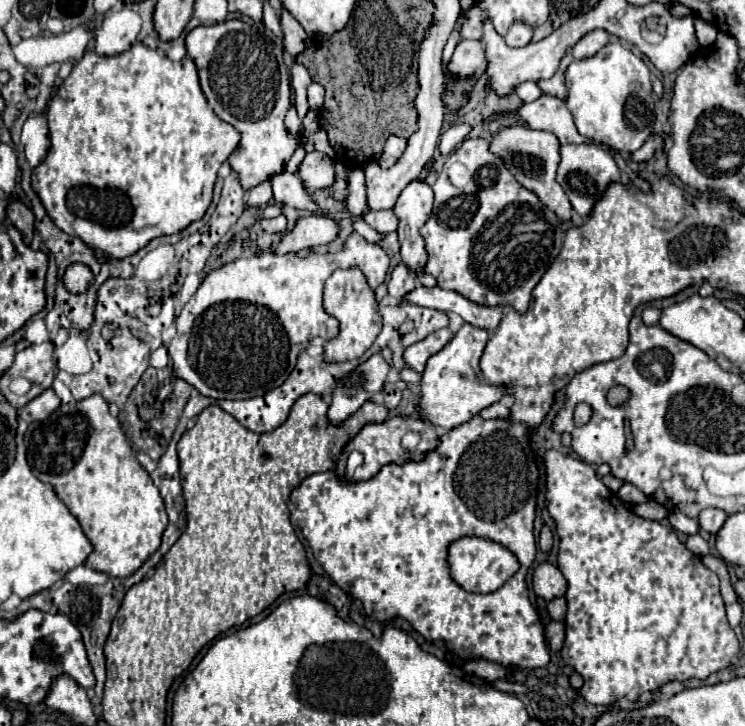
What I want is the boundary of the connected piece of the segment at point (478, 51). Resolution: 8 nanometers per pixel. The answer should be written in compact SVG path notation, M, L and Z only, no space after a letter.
M462 40L448 64L448 72L456 76L472 76L486 64L482 40Z

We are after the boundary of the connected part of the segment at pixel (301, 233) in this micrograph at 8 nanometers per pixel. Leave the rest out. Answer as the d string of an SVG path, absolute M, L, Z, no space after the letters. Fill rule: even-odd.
M306 216L300 218L292 232L286 232L276 244L270 246L272 254L300 252L302 248L312 248L316 244L328 244L336 238L338 226L330 216Z

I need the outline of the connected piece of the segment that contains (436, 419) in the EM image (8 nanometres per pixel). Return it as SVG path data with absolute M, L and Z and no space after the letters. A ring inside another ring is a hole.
M464 324L452 340L428 360L426 370L422 374L422 398L420 398L420 414L428 418L434 426L452 430L460 424L466 424L472 416L480 414L484 408L498 402L508 388L492 386L484 380L480 372L480 356L486 348L488 332L484 328L476 328L472 324Z

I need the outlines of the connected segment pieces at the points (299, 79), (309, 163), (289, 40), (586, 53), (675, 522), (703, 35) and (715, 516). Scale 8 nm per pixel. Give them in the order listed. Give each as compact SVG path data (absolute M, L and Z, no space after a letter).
M292 64L292 88L294 88L294 94L296 94L296 110L298 110L298 118L302 120L306 114L308 114L308 102L306 102L306 90L308 86L312 84L312 78L308 74L308 70L300 64Z
M310 152L302 160L298 176L308 190L328 188L334 182L334 166L326 154Z
M282 8L282 32L284 32L284 48L288 50L288 54L292 56L292 60L296 58L296 54L300 54L304 50L304 40L306 40L306 32L304 28L298 24L296 18L292 18L284 8Z
M592 30L576 42L576 46L572 48L572 54L574 54L574 58L580 58L580 60L590 58L600 48L604 48L608 44L608 40L610 40L610 34L606 30Z
M680 510L670 512L668 522L670 522L676 530L680 530L680 532L684 532L684 534L698 534L698 522L696 522L694 518L688 518L688 516L682 514Z
M701 18L695 19L695 30L700 46L710 47L716 41L718 29Z
M706 508L706 510L700 512L698 522L700 522L700 526L702 526L706 532L716 534L716 532L722 528L722 524L726 522L726 512L724 512L724 510L718 510L718 508Z

